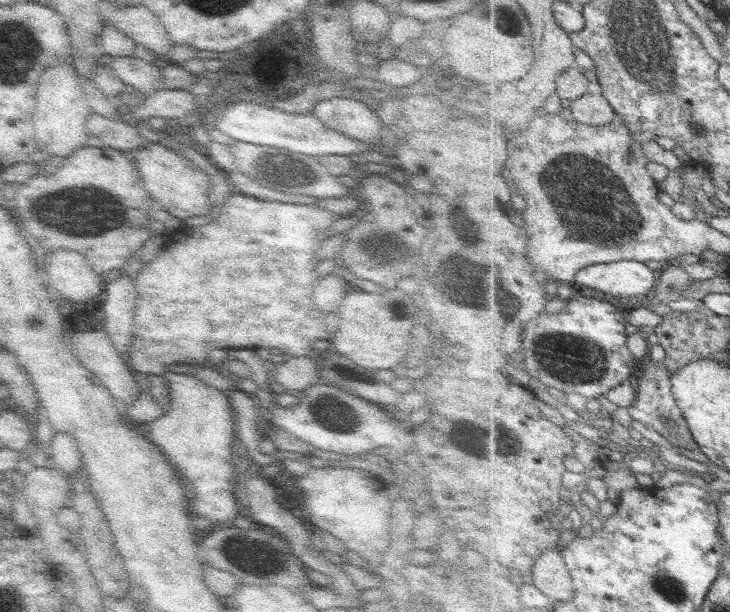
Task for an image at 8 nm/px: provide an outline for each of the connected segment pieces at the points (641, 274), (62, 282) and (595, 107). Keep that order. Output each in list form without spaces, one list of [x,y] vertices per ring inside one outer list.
[[[636,261],[589,266],[578,273],[576,282],[578,286],[588,286],[616,298],[648,296],[658,284],[656,272],[644,262]]]
[[[56,250],[46,260],[48,278],[46,276],[44,278],[54,284],[54,288],[60,292],[60,296],[64,296],[72,302],[79,302],[79,304],[86,302],[88,304],[88,302],[102,301],[107,279],[99,272],[92,270],[88,264],[86,258],[82,254],[78,254],[76,250]]]
[[[588,93],[573,101],[570,109],[576,121],[590,126],[606,126],[617,120],[616,116],[619,115],[604,94]]]

